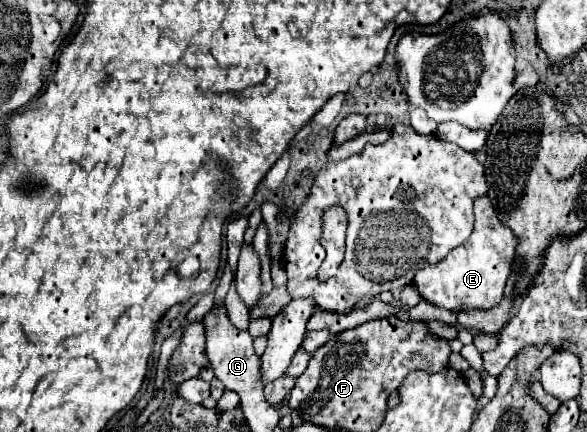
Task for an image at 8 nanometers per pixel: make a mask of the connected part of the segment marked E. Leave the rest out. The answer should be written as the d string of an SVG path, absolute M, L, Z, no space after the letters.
M487 196L473 202L475 226L473 234L464 243L453 249L441 264L433 264L417 272L413 284L423 300L447 308L451 312L461 310L489 310L501 302L507 278L513 270L515 244L517 238L513 232L503 226L497 218L497 212Z

